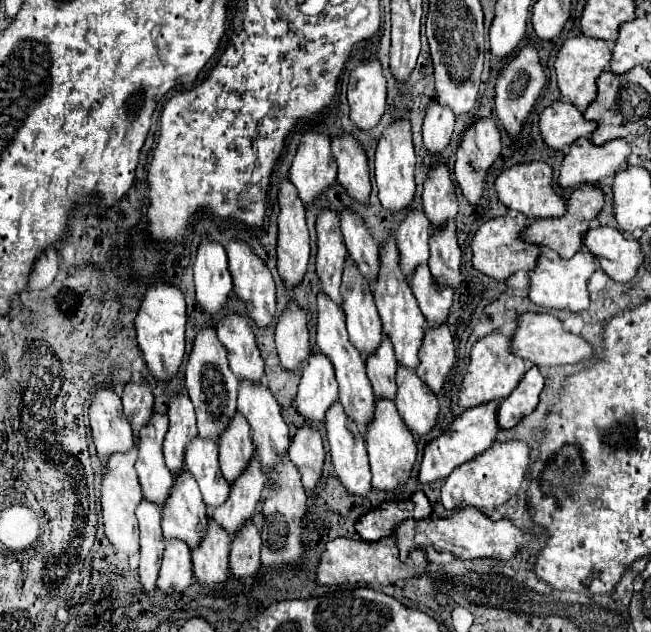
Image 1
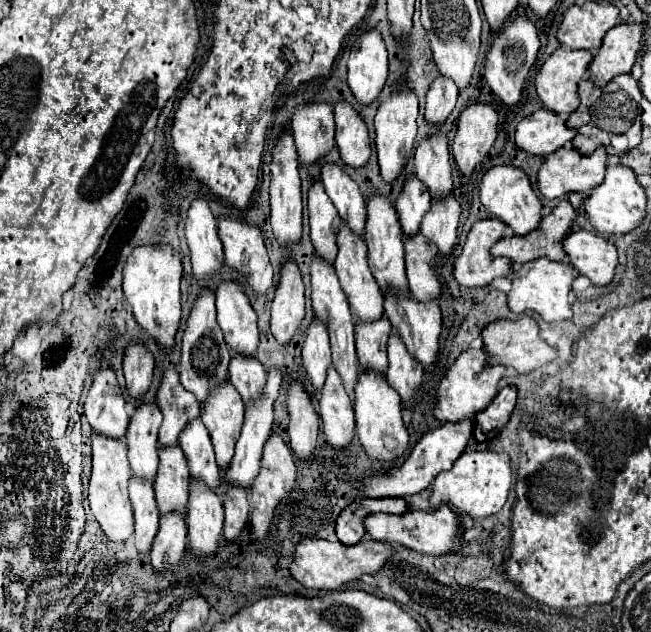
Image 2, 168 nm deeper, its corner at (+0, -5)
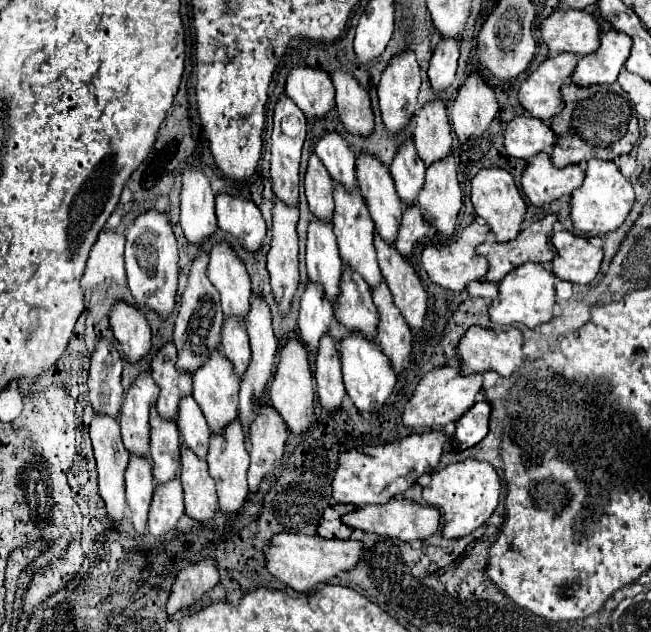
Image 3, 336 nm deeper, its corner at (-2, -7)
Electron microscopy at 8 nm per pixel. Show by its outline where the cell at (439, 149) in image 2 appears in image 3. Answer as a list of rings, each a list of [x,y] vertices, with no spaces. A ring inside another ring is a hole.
[[[443,100],[425,102],[415,114],[415,146],[429,166],[451,152],[451,126]]]

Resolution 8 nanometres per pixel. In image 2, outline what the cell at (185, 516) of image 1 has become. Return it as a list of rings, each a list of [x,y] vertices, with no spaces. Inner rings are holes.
[[[179,446],[159,448],[159,472],[155,478],[155,500],[159,514],[179,512],[187,514],[189,496],[189,468]]]

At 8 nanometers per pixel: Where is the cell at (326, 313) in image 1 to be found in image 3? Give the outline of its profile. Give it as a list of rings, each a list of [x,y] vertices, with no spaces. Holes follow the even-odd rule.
[[[311,216],[307,228],[307,274],[313,282],[323,284],[329,302],[333,302],[339,294],[341,268],[343,262],[331,222]]]

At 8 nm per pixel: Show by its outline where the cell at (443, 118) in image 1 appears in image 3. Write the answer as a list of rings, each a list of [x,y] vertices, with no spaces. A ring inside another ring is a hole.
[[[457,40],[437,42],[433,56],[431,56],[431,64],[429,64],[429,80],[435,92],[445,90],[453,82],[455,70],[457,70],[457,58],[459,58]]]

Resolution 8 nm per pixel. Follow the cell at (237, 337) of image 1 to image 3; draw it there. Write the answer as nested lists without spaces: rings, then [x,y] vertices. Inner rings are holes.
[[[219,242],[211,248],[207,276],[221,294],[223,314],[245,320],[249,312],[251,280],[245,264],[227,242]]]

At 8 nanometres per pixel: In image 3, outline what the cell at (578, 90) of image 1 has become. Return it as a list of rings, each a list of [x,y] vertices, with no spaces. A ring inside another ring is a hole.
[[[559,54],[543,60],[535,72],[531,72],[519,88],[521,106],[539,120],[549,120],[563,110],[561,84],[569,82],[577,56]]]

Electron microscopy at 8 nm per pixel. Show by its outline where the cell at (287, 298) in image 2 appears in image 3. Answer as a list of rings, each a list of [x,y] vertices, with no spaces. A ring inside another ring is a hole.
[[[273,198],[273,230],[271,230],[271,248],[267,252],[267,270],[271,274],[271,288],[275,292],[275,298],[279,302],[279,308],[283,314],[289,312],[291,306],[291,298],[297,292],[297,282],[299,282],[299,260],[297,260],[297,220],[299,220],[299,208],[293,206],[289,208],[287,204],[281,204],[281,200]]]

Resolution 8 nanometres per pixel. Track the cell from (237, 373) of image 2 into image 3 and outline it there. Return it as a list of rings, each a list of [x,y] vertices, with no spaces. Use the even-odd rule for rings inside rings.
[[[229,316],[225,318],[221,330],[221,350],[233,362],[235,372],[243,376],[243,372],[249,366],[251,348],[249,348],[247,328],[241,324],[241,320],[229,320]]]

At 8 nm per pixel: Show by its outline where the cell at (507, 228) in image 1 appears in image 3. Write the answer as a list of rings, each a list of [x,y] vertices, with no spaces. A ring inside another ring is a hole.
[[[471,222],[459,236],[447,240],[445,244],[425,244],[421,252],[421,264],[429,276],[429,280],[447,290],[463,290],[467,282],[479,280],[487,272],[487,260],[475,254],[475,248],[485,242],[489,236],[489,226]]]

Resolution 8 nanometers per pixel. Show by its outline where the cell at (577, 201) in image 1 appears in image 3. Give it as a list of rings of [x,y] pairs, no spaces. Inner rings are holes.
[[[545,214],[543,218],[535,220],[531,226],[525,226],[515,240],[509,240],[505,244],[487,240],[481,246],[477,246],[477,254],[485,256],[489,262],[489,272],[481,278],[481,282],[501,282],[505,274],[509,274],[513,268],[525,264],[525,262],[537,262],[537,264],[549,264],[555,256],[553,246],[551,246],[551,236],[553,236],[553,224],[557,222],[555,214]]]

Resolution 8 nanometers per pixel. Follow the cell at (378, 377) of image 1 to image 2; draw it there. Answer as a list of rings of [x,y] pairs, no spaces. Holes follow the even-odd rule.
[[[383,316],[379,322],[371,324],[355,324],[355,344],[359,364],[365,370],[379,370],[379,374],[387,372],[387,338],[391,336],[391,322]]]

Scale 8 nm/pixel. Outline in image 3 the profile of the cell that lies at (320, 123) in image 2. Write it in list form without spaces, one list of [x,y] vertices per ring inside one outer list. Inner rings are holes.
[[[293,66],[287,76],[285,92],[305,112],[307,118],[319,118],[335,106],[331,76],[323,66]]]

